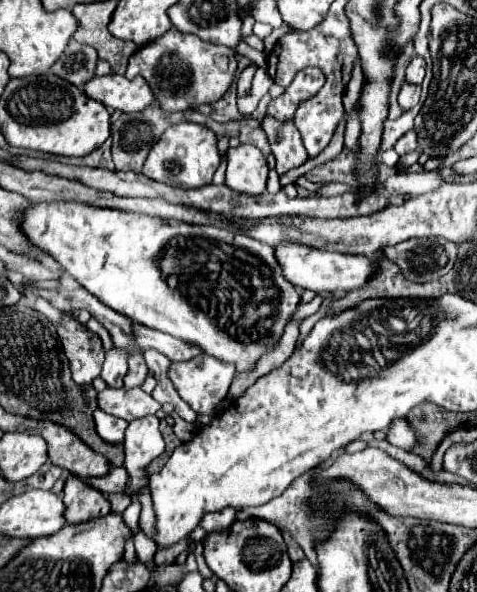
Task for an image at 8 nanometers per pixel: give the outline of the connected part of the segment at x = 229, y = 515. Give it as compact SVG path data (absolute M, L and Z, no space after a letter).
M224 508L220 512L212 512L208 516L204 516L204 524L200 524L206 532L222 532L226 528L232 526L232 522L236 520L236 508Z

